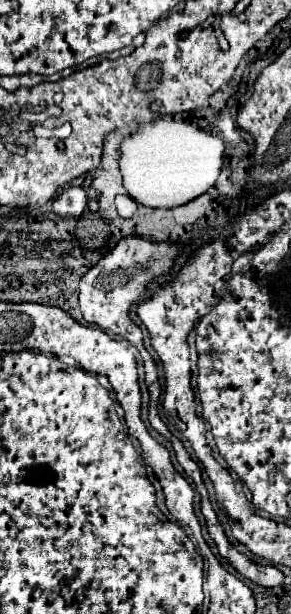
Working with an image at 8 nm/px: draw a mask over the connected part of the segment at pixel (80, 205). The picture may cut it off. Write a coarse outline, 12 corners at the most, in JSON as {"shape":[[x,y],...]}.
{"shape":[[71,186],[53,202],[57,216],[79,218],[87,206],[87,192]]}

